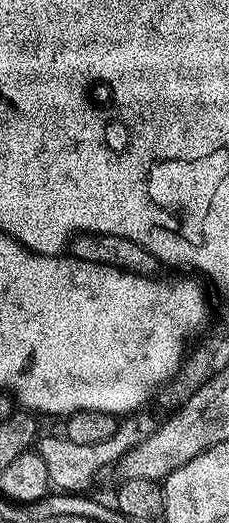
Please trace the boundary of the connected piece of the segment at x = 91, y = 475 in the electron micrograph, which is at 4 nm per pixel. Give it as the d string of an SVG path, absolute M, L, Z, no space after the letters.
M139 411L134 415L127 415L120 420L117 431L105 443L89 445L87 443L73 443L66 435L59 437L40 436L37 441L37 456L46 465L49 471L49 479L56 490L64 493L86 494L87 489L95 481L95 476L102 471L106 465L114 466L127 454L137 443L141 443L153 431L153 424L146 417L146 412Z

